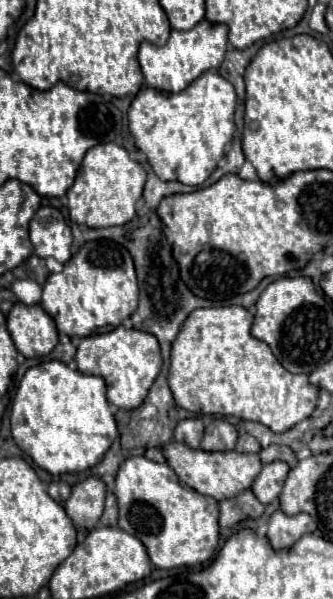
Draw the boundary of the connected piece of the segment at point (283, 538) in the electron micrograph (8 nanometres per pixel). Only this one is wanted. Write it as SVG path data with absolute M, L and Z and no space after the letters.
M277 510L269 520L267 540L275 550L285 550L309 532L315 532L315 520L309 514L285 516L281 510Z

